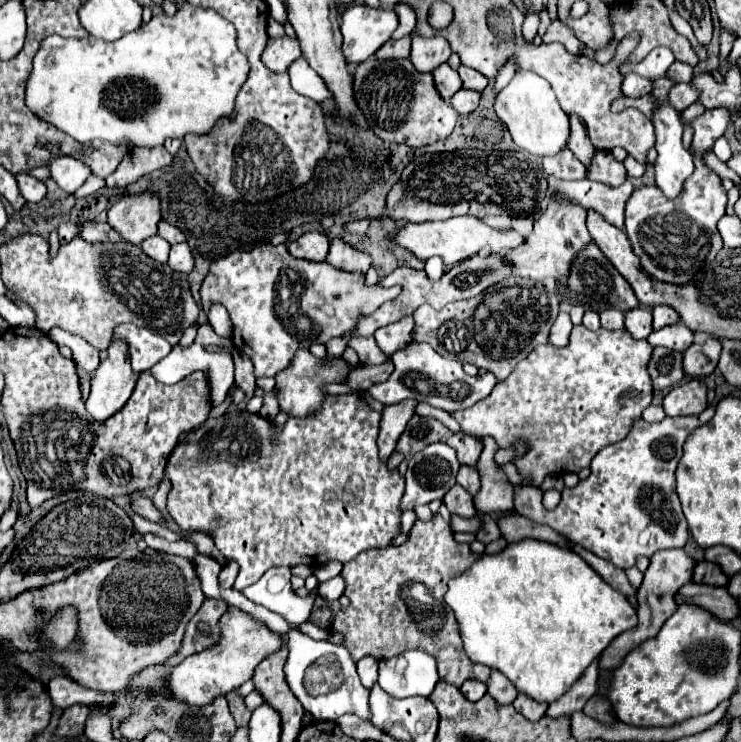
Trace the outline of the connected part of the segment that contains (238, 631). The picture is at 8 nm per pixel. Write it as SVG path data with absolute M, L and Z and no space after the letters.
M229 606L229 612L223 614L221 632L223 638L217 646L203 650L201 654L193 654L175 666L171 678L167 680L167 686L175 698L183 698L193 706L207 706L219 694L227 694L251 680L255 666L283 646L283 636L271 632L263 622L239 610L237 606Z

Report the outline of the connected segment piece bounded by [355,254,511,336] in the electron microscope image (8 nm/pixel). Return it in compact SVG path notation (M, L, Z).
M477 254L475 258L469 258L467 262L459 262L453 268L445 270L439 280L429 280L427 274L425 274L425 270L413 270L413 268L407 268L407 266L397 268L395 272L391 272L389 276L385 276L381 280L381 284L383 286L395 286L395 284L399 284L403 288L403 292L393 302L387 302L383 306L379 306L379 310L375 310L371 316L361 318L355 332L359 336L371 336L377 328L387 326L387 324L391 324L391 322L395 322L395 320L399 320L399 318L403 318L407 314L413 314L421 304L429 304L435 310L441 310L449 302L467 300L467 298L471 298L475 294L481 294L491 284L503 280L505 276L511 276L511 270L507 270L507 266L499 266L499 256L503 256L503 254L497 254L497 256L479 256Z

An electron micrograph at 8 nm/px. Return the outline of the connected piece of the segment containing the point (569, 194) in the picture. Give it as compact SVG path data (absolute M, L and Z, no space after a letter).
M549 178L549 192L555 194L561 200L569 200L575 204L581 204L585 210L593 208L599 214L603 214L603 218L617 226L623 228L623 210L625 210L625 202L631 196L633 184L629 180L625 180L621 186L613 188L601 182L593 182L589 178L583 180L573 180L573 182L565 182L565 180L557 180L557 178Z

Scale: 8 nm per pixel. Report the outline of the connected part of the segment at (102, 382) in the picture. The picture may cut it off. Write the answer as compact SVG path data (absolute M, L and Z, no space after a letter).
M111 340L105 358L91 378L91 394L87 398L87 412L95 420L107 420L129 400L137 376L129 360L129 346L125 340Z

